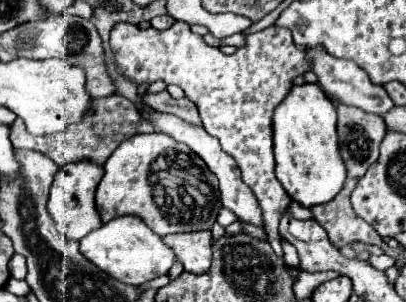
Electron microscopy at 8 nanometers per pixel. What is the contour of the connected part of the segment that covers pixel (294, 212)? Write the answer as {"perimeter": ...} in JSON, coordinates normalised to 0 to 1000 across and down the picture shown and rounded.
{"perimeter":[[[722,662],[712,675],[712,689],[714,689],[714,712],[722,722],[729,722],[734,728],[771,725],[771,712],[768,702],[764,702],[764,692],[739,682],[739,675],[724,669]]]}

